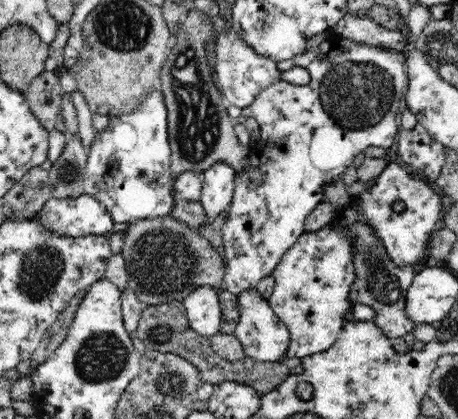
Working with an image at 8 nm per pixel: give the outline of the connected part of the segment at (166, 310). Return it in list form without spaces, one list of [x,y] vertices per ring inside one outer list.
[[[172,301],[159,305],[149,305],[142,313],[135,336],[143,341],[149,350],[158,352],[174,352],[193,364],[199,370],[201,380],[211,384],[233,381],[252,386],[262,396],[275,390],[287,377],[290,370],[278,362],[255,361],[244,357],[235,361],[225,360],[217,355],[211,347],[210,337],[195,333],[187,321],[186,309],[181,301]]]

